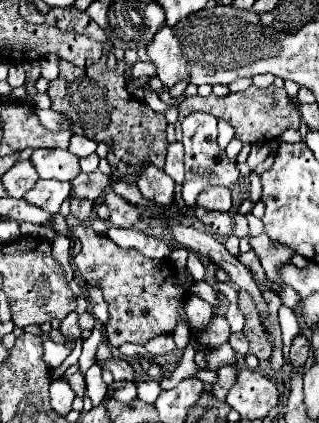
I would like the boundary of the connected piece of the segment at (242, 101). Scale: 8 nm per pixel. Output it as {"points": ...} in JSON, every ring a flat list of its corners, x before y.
{"points":[[250,86,244,92,236,92,236,94,228,94,224,98,218,98,216,94,210,94,206,98,202,96,192,96,186,98,180,106,178,106,178,122,176,122,176,140,180,140,180,122,192,114,192,112,210,112,214,114,218,120,226,120,234,126,236,130,236,138,242,140,244,144,258,144,258,142,272,142,276,140,284,130,294,128,298,130,300,126,300,114,296,110,296,106,292,104,290,96,286,94,284,88,276,88,276,86,268,86,264,90]]}

